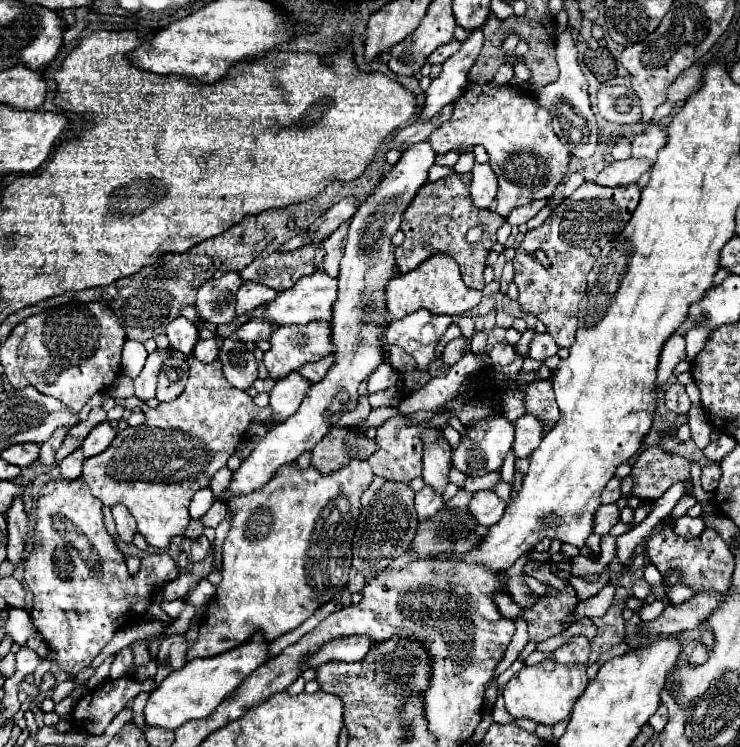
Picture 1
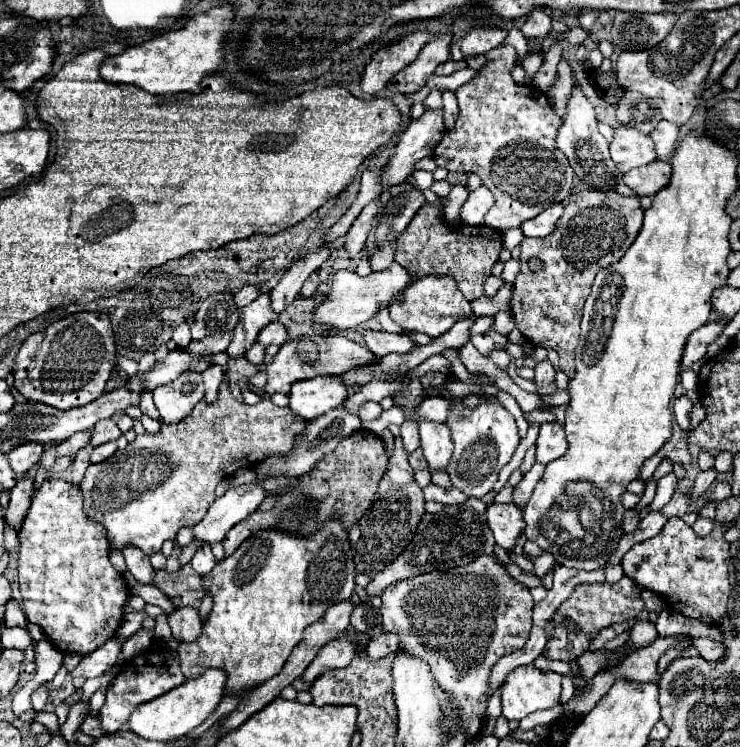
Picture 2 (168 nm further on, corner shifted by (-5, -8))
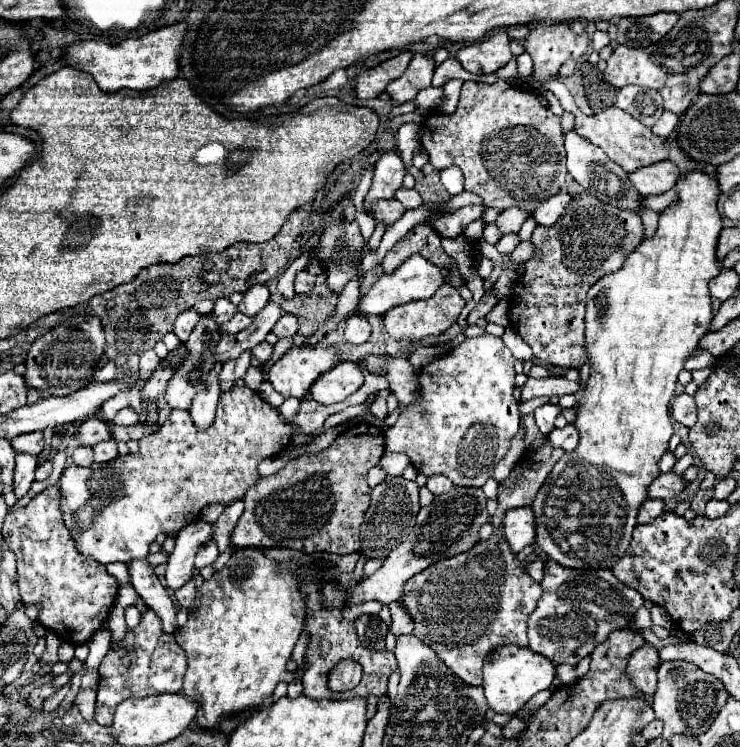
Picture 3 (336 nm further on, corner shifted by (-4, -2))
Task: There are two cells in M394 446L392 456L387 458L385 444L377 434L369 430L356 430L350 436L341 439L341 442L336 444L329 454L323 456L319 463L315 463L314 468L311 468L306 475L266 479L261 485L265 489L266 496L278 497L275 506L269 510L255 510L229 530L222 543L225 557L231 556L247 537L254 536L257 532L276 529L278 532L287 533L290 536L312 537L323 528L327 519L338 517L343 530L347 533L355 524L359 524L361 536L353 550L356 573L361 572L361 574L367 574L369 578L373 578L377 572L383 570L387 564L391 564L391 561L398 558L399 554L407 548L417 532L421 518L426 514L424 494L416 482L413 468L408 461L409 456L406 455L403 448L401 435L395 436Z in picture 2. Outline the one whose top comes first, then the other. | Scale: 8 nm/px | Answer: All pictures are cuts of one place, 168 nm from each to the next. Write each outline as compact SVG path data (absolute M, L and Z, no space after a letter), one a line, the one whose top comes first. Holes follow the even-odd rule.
M360 429L341 439L306 475L266 479L261 485L266 496L278 497L275 506L269 510L255 510L229 530L222 543L225 557L237 551L247 537L268 529L276 529L290 536L312 537L323 528L327 519L338 517L343 530L349 533L370 507L383 473L387 470L385 452L385 444L377 434Z
M401 435L395 436L394 446L392 456L388 458L387 470L383 473L374 499L358 523L361 536L353 550L355 569L356 573L367 574L369 578L373 578L387 564L391 564L391 561L398 558L399 554L407 548L417 532L421 518L426 514L424 494L416 482L413 468L408 461L409 456L403 448Z

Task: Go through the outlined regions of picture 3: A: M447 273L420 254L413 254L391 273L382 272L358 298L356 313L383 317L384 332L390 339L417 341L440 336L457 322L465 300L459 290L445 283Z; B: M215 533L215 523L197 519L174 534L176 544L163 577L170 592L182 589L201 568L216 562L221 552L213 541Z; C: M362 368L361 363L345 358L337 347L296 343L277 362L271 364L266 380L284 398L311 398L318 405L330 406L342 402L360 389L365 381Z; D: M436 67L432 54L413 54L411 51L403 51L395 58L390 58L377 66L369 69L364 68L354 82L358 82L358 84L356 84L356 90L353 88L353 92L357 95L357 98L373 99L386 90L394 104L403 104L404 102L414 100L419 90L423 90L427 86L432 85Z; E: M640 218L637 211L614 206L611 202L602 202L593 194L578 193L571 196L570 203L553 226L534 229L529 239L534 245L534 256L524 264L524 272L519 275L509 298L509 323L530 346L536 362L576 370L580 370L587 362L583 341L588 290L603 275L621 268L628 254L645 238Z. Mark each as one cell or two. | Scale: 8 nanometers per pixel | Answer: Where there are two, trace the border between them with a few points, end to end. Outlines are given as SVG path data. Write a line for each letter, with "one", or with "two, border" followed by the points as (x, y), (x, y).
A: two, border (444, 283), (428, 297), (413, 299), (396, 305), (383, 316)
B: two, border (212, 541), (207, 541), (195, 554), (193, 565), (197, 571)
C: two, border (344, 358), (330, 369), (322, 372), (309, 385), (306, 393), (308, 397)
D: two, border (413, 54), (404, 71), (393, 79), (385, 89)
E: one

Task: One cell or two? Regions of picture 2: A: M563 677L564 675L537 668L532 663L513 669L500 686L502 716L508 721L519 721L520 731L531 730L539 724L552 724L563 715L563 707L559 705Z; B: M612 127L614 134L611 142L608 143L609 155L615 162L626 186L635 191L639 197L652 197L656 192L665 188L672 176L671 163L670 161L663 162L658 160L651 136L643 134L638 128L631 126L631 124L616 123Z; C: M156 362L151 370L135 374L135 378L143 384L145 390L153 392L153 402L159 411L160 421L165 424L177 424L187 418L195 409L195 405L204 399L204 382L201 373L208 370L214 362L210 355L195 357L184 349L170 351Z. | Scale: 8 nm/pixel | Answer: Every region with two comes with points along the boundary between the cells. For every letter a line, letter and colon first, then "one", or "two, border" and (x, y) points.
A: two, border (558, 705), (533, 711), (519, 721)
B: two, border (657, 160), (655, 159), (651, 163), (634, 167), (621, 174)
C: two, border (200, 373), (184, 371), (169, 383), (161, 385), (152, 391)

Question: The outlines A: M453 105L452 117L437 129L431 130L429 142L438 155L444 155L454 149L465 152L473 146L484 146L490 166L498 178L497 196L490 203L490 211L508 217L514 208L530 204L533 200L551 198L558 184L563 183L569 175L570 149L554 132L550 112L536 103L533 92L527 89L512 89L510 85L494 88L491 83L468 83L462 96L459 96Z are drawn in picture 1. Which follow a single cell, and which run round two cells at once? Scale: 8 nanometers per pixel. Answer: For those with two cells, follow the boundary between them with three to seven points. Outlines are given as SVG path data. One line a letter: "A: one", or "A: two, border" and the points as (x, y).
A: one

